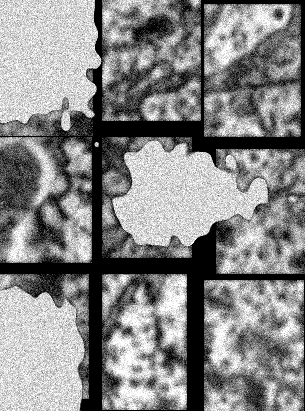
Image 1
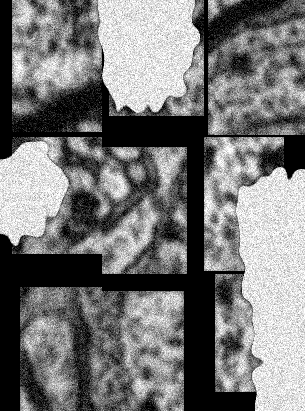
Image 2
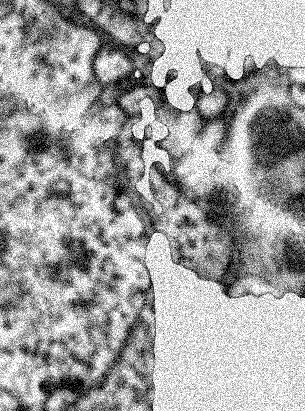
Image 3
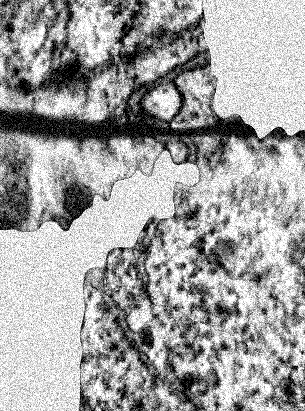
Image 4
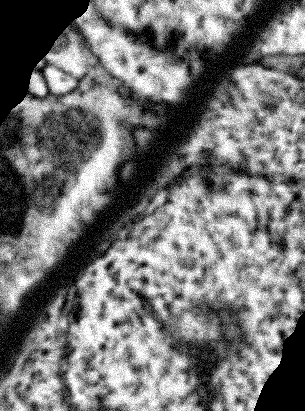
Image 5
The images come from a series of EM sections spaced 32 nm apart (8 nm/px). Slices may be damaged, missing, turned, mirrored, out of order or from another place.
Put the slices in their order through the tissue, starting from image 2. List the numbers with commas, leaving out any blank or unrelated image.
2, 4, 3, 1, 5

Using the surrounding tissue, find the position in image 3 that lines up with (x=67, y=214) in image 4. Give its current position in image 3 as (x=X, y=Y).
(x=234, y=207)

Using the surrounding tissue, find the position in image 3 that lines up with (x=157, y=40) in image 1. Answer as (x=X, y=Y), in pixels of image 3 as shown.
(x=112, y=8)

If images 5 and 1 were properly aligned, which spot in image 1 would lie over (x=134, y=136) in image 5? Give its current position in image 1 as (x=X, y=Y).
(x=59, y=150)

